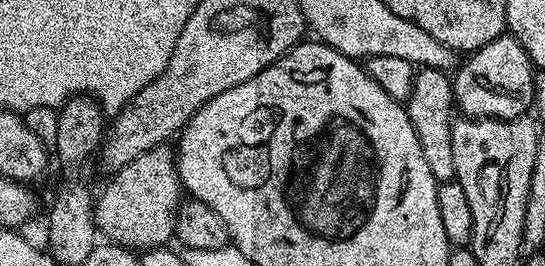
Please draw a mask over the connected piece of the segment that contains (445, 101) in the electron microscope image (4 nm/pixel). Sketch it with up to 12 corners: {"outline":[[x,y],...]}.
{"outline":[[418,69],[407,109],[441,184],[457,173],[450,75]]}

